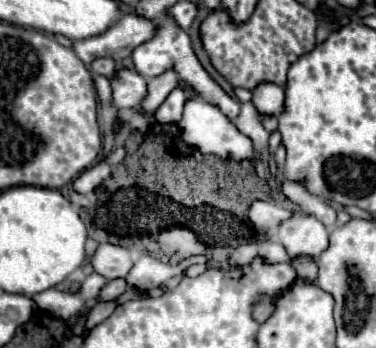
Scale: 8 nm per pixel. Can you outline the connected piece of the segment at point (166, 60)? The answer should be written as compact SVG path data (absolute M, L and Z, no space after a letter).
M164 19L164 21L160 23L160 29L158 29L158 33L154 35L154 39L150 39L150 41L138 45L138 47L132 51L132 61L134 61L136 71L138 71L140 75L144 75L144 77L156 77L156 75L164 73L164 71L172 65L172 67L178 71L180 79L188 81L200 97L204 97L206 101L218 105L218 107L224 111L224 115L228 115L230 119L236 119L236 117L240 115L240 105L238 105L234 99L230 99L230 97L210 79L210 75L204 71L204 67L202 67L200 61L196 59L188 35L186 35L182 29L178 29L170 19Z

